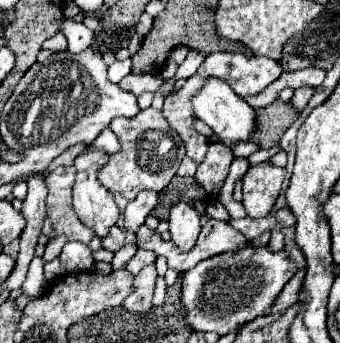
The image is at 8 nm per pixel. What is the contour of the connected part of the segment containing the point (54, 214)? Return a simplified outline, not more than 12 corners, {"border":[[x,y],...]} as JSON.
{"border":[[74,167],[46,175],[50,239],[90,243],[94,231],[72,209]]}

